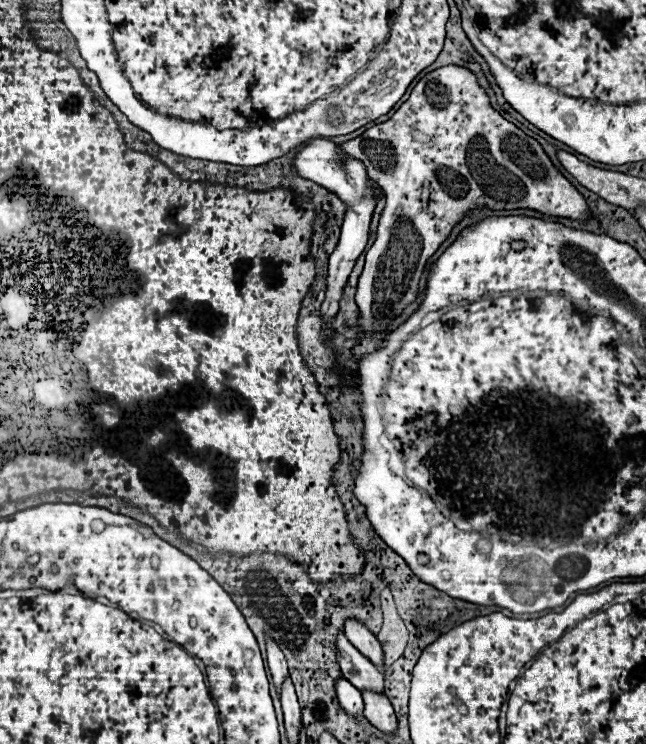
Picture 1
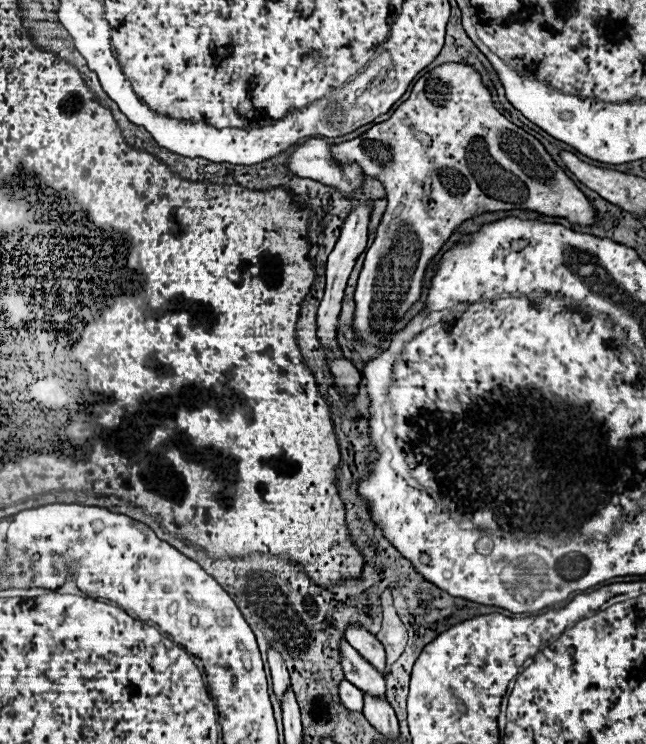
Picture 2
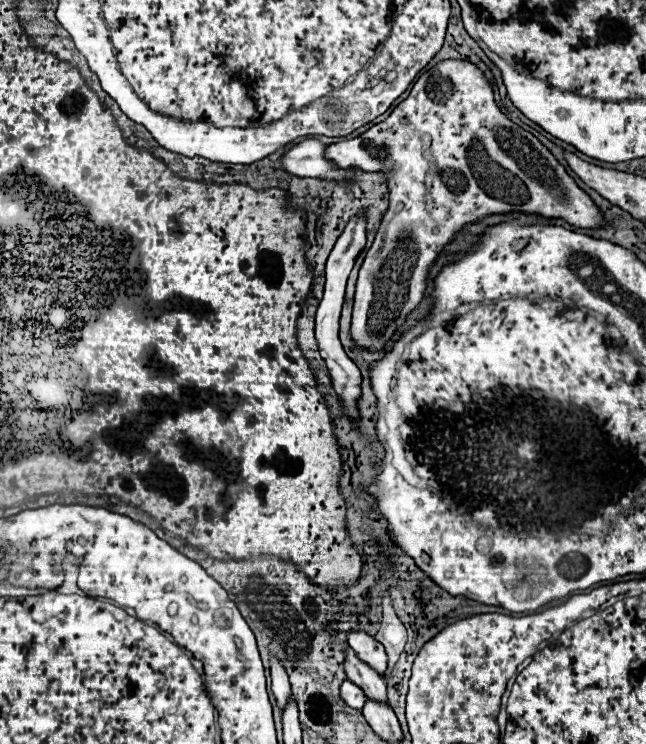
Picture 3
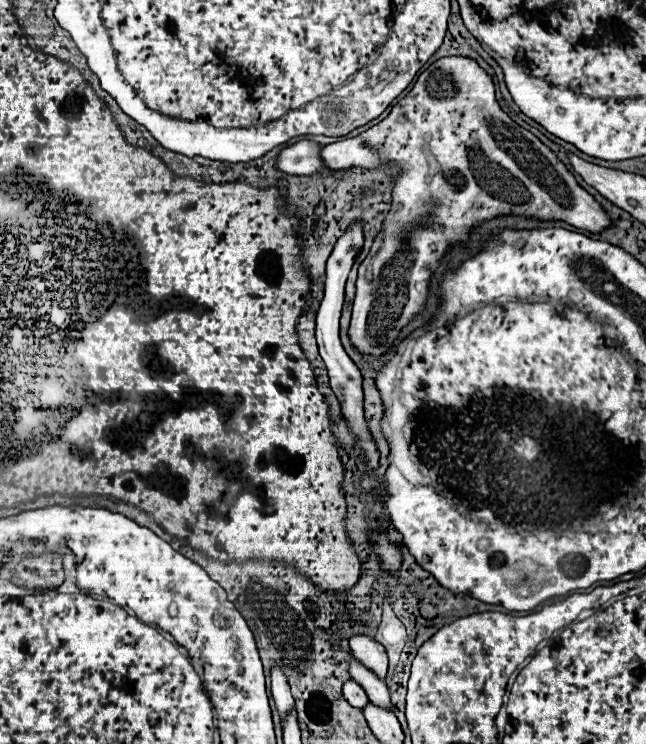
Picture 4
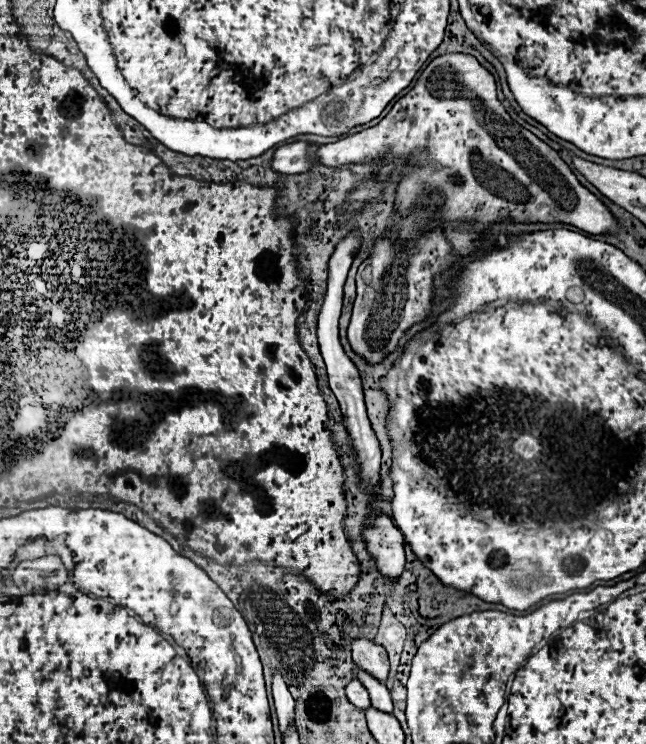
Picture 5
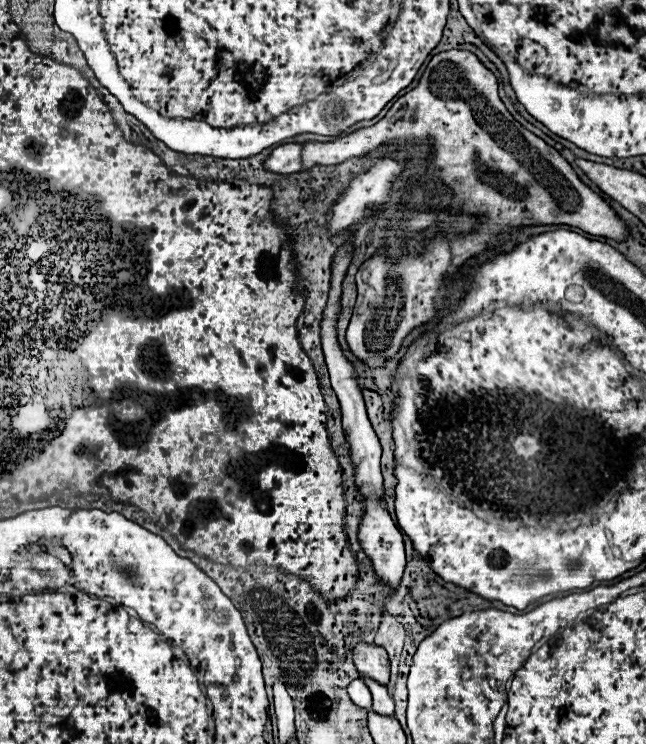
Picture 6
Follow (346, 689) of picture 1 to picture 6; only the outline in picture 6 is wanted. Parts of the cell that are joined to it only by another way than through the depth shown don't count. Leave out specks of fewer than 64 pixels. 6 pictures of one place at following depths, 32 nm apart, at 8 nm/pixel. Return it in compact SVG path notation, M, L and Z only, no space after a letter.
M356 678L356 680L350 682L348 694L350 694L350 698L352 698L354 704L358 704L362 708L372 708L372 694L370 694L370 690L364 684L362 678Z

